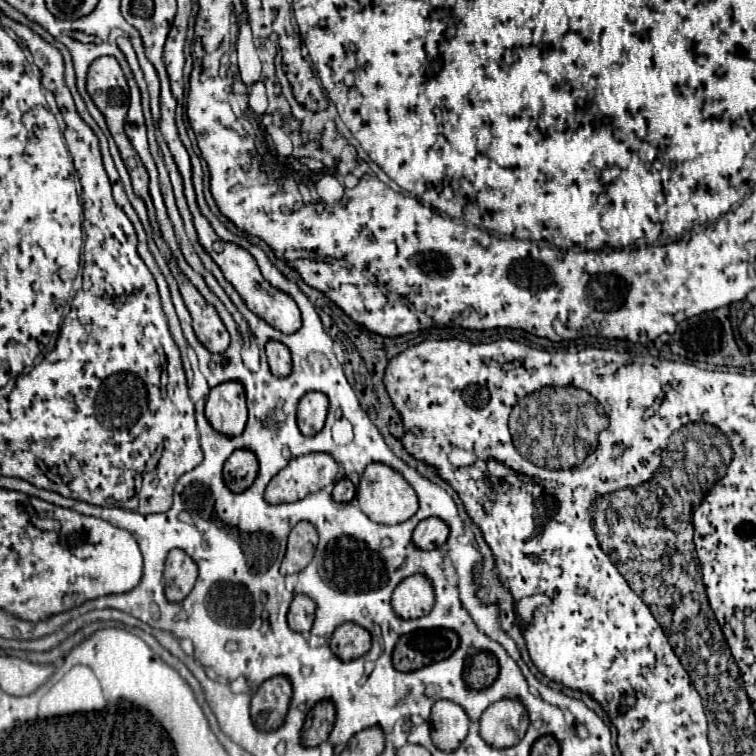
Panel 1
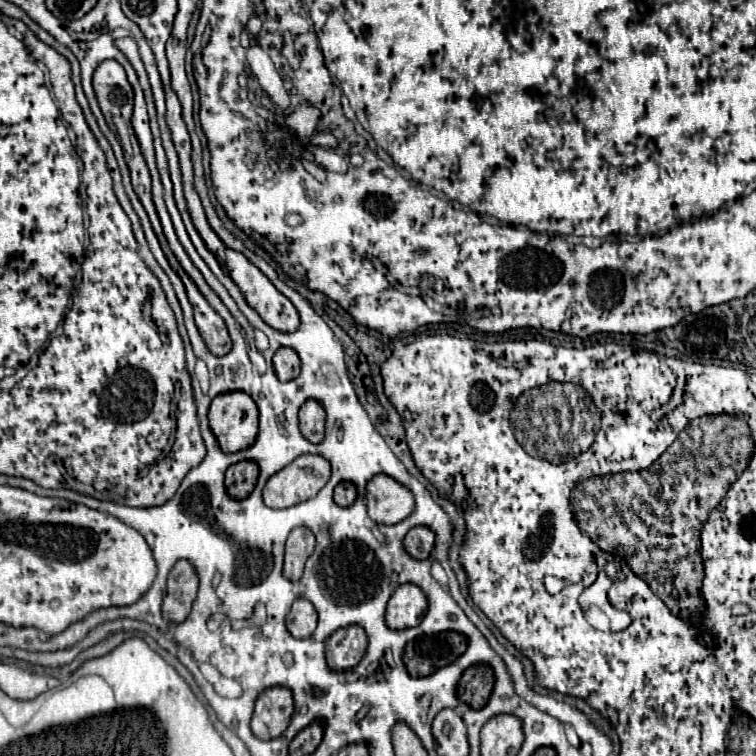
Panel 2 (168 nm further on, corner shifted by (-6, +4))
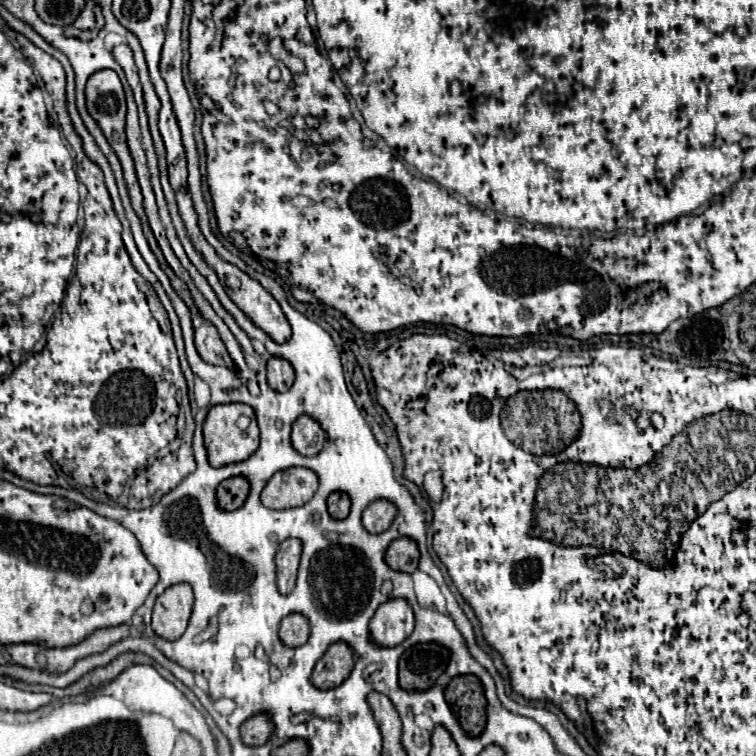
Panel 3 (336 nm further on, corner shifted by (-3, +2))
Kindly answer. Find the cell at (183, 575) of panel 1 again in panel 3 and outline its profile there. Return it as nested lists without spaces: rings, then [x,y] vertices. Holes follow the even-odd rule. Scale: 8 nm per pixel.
[[[178,583],[168,587],[154,605],[152,613],[152,629],[158,637],[176,641],[188,625],[190,611],[192,611],[194,595],[188,583]]]

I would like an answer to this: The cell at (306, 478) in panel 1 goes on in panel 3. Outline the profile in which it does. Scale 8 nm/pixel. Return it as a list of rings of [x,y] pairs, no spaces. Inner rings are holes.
[[[290,467],[274,473],[262,491],[268,509],[292,509],[308,503],[318,489],[318,477],[306,467]]]

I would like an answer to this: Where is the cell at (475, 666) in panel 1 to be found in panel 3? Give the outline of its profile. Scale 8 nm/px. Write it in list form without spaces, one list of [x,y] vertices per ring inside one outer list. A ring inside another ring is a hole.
[[[474,675],[454,677],[446,685],[446,701],[466,735],[480,735],[486,727],[486,697],[482,683]]]

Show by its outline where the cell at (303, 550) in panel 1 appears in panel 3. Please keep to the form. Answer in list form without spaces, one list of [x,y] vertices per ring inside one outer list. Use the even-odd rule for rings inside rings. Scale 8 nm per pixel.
[[[286,539],[284,543],[280,543],[280,549],[274,561],[276,561],[278,591],[282,595],[288,595],[294,589],[296,569],[300,563],[300,551],[302,551],[302,543],[298,539]]]

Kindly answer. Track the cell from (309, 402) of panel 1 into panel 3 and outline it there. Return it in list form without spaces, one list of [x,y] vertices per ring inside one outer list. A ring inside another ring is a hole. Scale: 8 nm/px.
[[[300,415],[292,425],[292,447],[306,457],[314,457],[322,451],[324,445],[324,429],[310,417]]]

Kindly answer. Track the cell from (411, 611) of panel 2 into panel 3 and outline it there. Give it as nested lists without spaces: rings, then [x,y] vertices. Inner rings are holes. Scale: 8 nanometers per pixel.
[[[390,599],[380,605],[368,625],[370,639],[378,647],[394,647],[414,631],[414,613],[404,599]]]

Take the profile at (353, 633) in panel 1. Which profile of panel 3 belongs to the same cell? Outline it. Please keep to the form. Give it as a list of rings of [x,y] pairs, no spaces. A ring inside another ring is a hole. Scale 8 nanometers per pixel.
[[[334,643],[314,665],[310,681],[316,689],[334,689],[344,679],[348,679],[352,667],[354,667],[352,649],[346,643]]]

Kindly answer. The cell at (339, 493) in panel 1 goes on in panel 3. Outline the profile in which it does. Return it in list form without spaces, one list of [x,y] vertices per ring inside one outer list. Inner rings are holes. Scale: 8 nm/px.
[[[332,493],[328,497],[328,513],[334,517],[334,519],[346,519],[348,513],[350,513],[350,497],[346,493]]]

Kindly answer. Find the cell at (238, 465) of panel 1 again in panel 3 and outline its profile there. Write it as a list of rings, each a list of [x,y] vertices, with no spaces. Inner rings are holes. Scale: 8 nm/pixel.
[[[230,477],[218,485],[216,491],[216,501],[222,511],[234,511],[242,507],[242,503],[248,497],[248,481],[244,477]]]

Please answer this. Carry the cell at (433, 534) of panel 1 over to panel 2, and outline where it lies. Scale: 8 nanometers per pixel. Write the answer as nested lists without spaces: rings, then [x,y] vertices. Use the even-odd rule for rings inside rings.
[[[413,527],[405,537],[405,549],[415,559],[427,559],[435,547],[435,533],[429,527]]]

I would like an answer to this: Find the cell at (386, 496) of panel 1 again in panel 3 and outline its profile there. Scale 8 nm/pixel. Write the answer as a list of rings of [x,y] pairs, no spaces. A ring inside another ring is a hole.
[[[378,499],[364,509],[362,525],[368,533],[376,535],[376,533],[384,533],[394,517],[396,517],[396,507],[384,499]]]

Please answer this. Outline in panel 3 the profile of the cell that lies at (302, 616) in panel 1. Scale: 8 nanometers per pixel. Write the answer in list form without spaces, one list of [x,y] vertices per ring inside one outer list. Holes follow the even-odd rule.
[[[292,613],[280,621],[278,637],[286,647],[304,645],[308,641],[308,635],[310,635],[310,627],[308,627],[308,621],[304,615]]]

